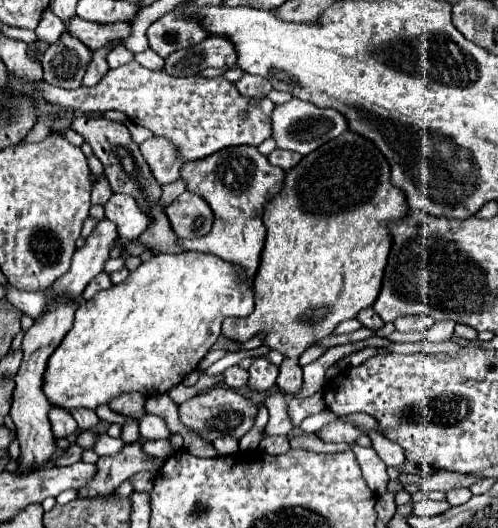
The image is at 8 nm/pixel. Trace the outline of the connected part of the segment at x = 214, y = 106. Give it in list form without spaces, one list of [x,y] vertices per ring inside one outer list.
[[[129,62],[109,70],[97,86],[65,90],[43,84],[39,94],[59,106],[81,112],[119,110],[139,126],[149,128],[155,136],[169,138],[179,154],[179,160],[201,160],[221,148],[251,144],[259,146],[271,136],[271,110],[275,104],[269,98],[245,98],[223,76],[217,78],[173,78],[163,70],[147,70],[137,62]]]

